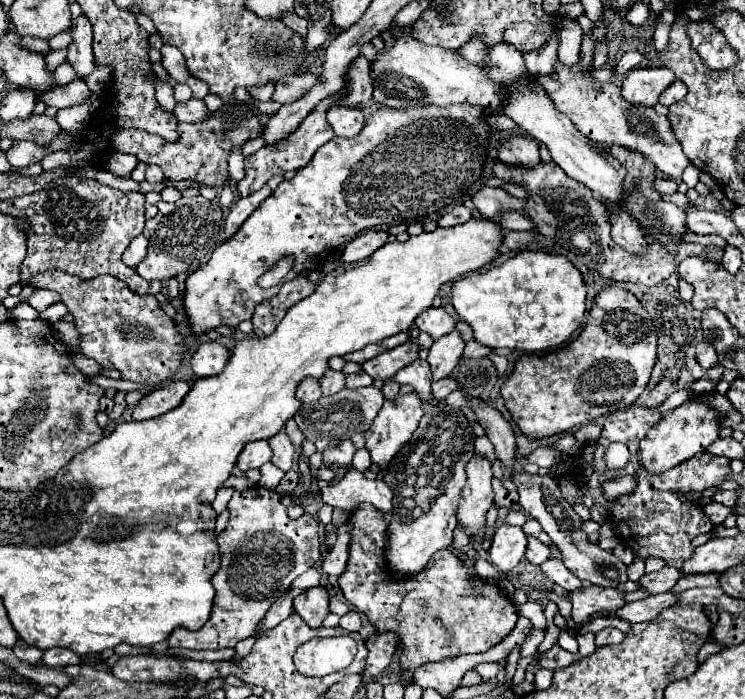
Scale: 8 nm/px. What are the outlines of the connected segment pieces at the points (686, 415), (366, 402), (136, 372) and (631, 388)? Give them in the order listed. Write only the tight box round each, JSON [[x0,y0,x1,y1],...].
[[639,402,719,474],[293,386,385,450],[29,270,185,386],[501,286,657,438]]

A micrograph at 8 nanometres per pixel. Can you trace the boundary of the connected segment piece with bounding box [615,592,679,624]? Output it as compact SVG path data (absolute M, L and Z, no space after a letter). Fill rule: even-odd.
M663 592L663 594L657 594L657 596L647 596L643 600L637 600L637 602L631 602L631 604L625 604L621 610L615 612L617 618L621 620L627 620L627 622L649 622L651 618L657 618L659 612L663 612L665 608L673 606L677 602L679 594L673 594L673 592Z

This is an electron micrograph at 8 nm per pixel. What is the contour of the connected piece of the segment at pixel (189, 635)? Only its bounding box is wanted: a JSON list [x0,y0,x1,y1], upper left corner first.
[167,486,321,650]

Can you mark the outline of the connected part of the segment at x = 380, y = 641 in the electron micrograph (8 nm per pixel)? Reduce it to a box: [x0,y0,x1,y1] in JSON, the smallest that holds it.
[363,634,399,680]

